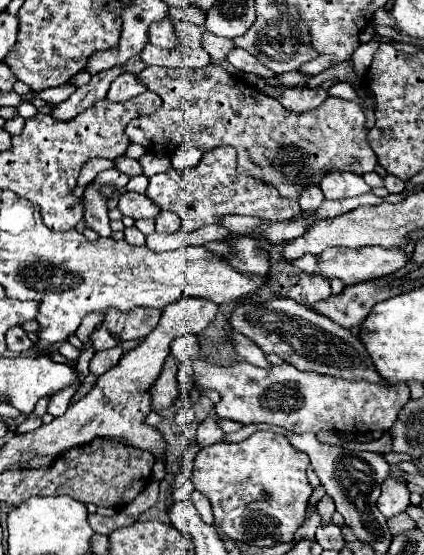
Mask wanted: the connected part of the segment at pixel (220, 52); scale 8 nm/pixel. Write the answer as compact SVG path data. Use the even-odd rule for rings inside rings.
M205 32L203 34L203 48L209 52L213 62L221 62L221 60L227 60L227 54L235 48L235 44L233 44L233 40L215 38L213 34Z

